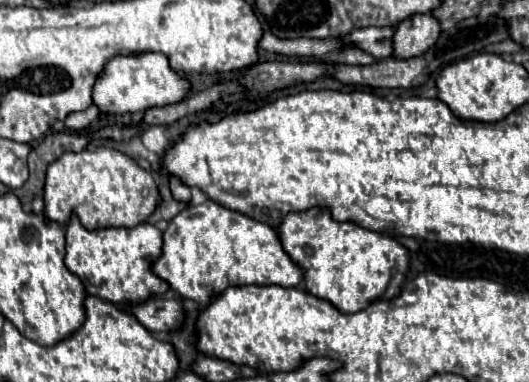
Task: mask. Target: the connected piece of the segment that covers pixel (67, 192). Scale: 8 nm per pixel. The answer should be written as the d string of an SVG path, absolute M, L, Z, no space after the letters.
M99 147L95 151L85 149L81 153L65 153L61 159L47 167L47 179L43 187L45 221L57 221L67 225L71 215L77 215L81 225L89 231L105 227L135 227L143 223L159 203L159 193L151 173L141 169L127 155Z

